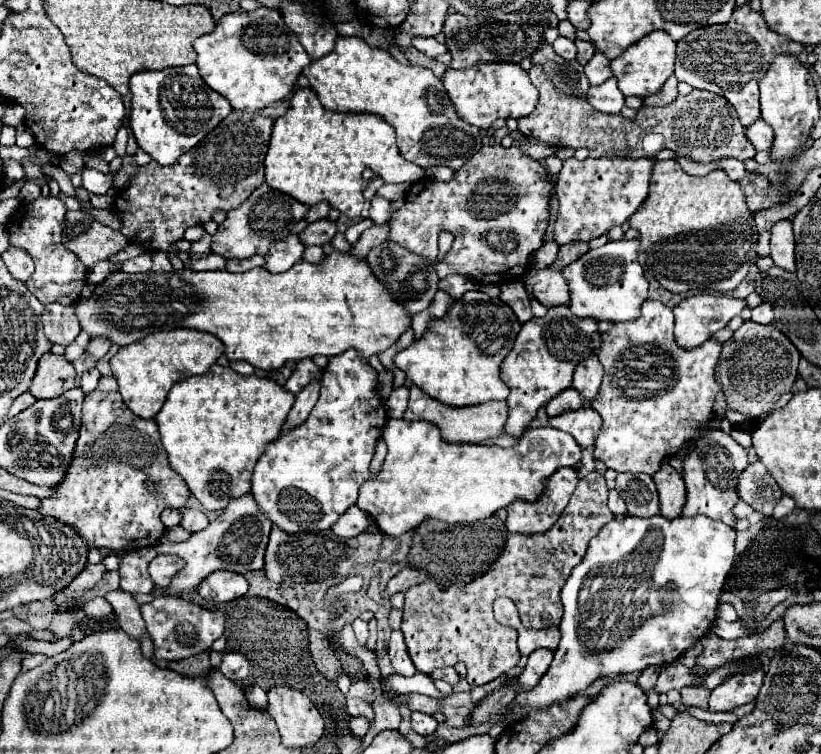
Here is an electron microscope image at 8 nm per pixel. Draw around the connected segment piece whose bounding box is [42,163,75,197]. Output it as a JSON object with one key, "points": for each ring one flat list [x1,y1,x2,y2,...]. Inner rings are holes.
{"points":[[49,163,46,165,43,164,42,171,58,181,61,192,68,196,75,197,75,188,73,187,69,176,60,166,52,166]]}

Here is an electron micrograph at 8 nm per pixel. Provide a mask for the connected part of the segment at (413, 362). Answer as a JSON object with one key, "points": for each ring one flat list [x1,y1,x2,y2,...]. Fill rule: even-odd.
{"points":[[472,290,460,302,454,302,444,320,432,320,422,340,398,352,394,366,406,372,428,396,448,406,462,408,490,400,506,400,510,390,500,380,500,364,510,348,514,348,520,326,514,312,502,300]]}

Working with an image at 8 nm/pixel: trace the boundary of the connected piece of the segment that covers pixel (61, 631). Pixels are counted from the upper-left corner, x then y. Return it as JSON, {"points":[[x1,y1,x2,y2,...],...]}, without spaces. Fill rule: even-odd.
{"points":[[58,612,58,614,54,614,54,618,52,618,50,626,48,626,48,630,54,634,52,642,66,638,72,632,72,628,74,628,74,612,62,612,62,614]]}

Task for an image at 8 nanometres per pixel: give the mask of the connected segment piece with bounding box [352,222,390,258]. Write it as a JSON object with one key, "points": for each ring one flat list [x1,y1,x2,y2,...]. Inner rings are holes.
{"points":[[386,222,386,224,376,224,376,226,368,228,368,230,360,236,360,240,358,240,358,244,352,248,352,252,354,252,358,258,366,258,366,254,368,254,376,244,388,240,388,234,390,234,388,222]]}

